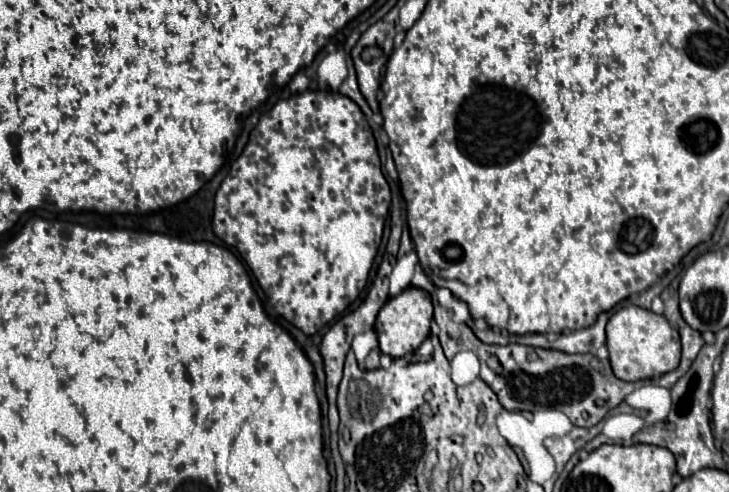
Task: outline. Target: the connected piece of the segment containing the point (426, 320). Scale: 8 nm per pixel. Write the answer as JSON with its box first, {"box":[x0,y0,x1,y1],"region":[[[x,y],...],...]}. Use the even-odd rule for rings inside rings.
{"box":[375,286,433,358],"region":[[[409,286],[399,296],[389,298],[387,304],[379,310],[379,316],[375,322],[375,332],[379,336],[381,352],[391,358],[403,358],[411,354],[429,336],[431,320],[433,320],[433,304],[427,290]]]}

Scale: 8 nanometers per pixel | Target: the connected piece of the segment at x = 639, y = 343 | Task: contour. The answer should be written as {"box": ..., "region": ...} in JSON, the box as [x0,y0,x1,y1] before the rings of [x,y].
{"box":[607,306,681,382],"region":[[[625,306],[611,316],[611,320],[607,322],[607,348],[615,376],[627,382],[659,378],[675,370],[681,359],[678,331],[662,315],[641,306]]]}

